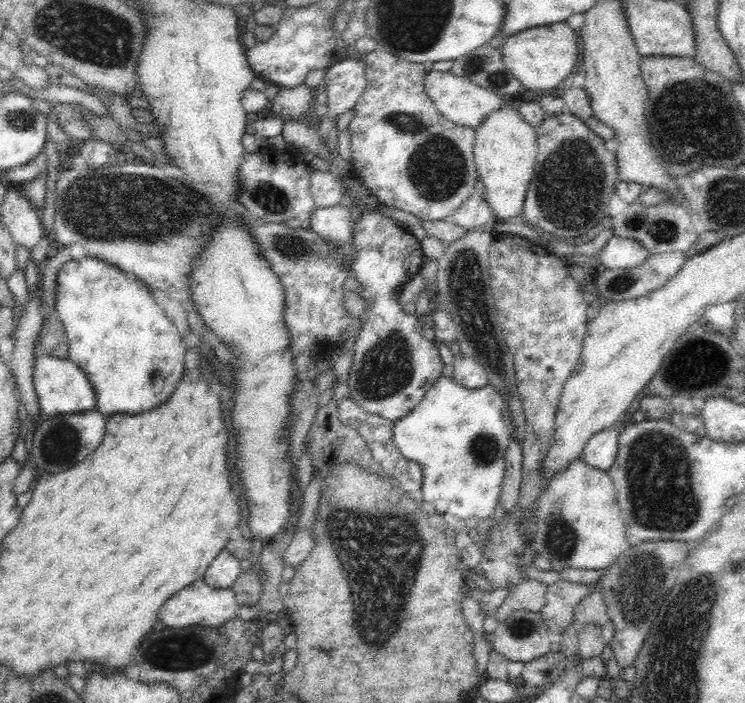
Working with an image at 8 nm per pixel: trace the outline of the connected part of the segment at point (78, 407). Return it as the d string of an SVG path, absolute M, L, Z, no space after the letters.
M37 348L34 364L32 364L32 382L41 413L46 418L56 416L56 414L66 414L66 412L96 409L96 393L91 380L82 368L71 360L40 352Z

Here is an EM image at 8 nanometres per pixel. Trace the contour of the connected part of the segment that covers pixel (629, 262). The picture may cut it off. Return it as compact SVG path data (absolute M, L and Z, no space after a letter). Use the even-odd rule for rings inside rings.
M609 237L605 239L604 248L598 252L601 269L631 269L641 265L651 254L638 241L624 237Z

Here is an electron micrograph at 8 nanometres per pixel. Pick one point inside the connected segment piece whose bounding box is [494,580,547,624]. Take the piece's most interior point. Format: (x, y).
(529, 595)

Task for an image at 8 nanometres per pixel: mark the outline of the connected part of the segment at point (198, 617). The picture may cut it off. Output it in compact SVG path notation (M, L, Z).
M200 579L190 586L172 595L160 608L160 618L167 628L184 628L184 626L201 625L202 627L217 628L236 617L239 608L235 593L231 588L213 588Z

